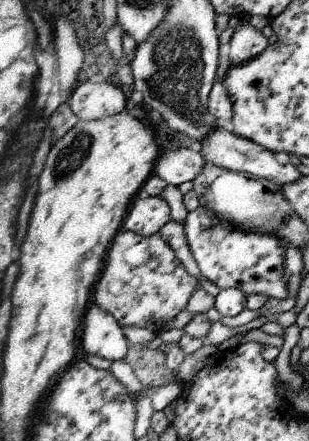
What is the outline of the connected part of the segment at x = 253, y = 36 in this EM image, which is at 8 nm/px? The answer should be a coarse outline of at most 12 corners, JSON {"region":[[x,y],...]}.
{"region":[[248,23],[228,43],[230,67],[256,59],[268,39]]}

